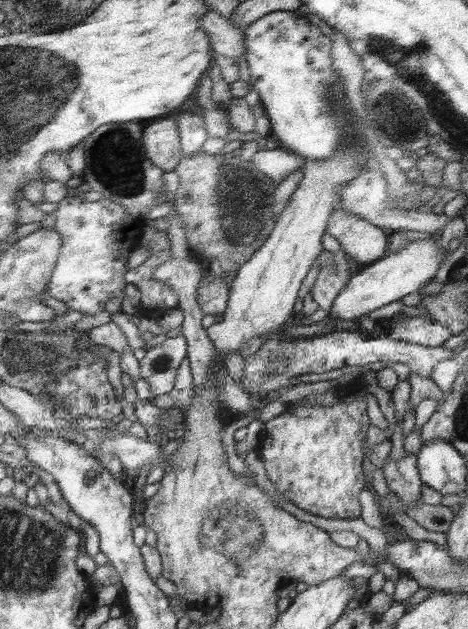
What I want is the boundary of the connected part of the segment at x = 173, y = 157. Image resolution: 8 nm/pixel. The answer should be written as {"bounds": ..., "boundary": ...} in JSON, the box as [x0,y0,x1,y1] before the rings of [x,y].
{"bounds":[143,119,182,171],"boundary":[[[174,119],[156,120],[143,128],[144,152],[148,160],[163,171],[174,171],[182,160],[178,131]]]}

